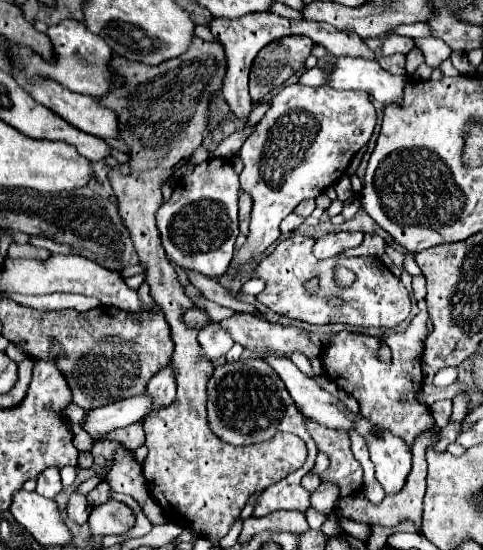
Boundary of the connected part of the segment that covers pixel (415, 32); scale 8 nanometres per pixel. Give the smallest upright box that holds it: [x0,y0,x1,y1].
[388,22,430,38]

